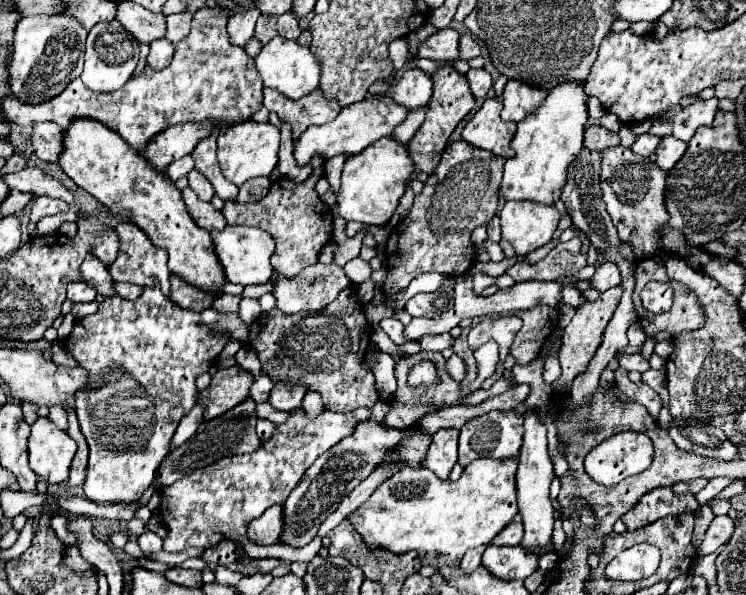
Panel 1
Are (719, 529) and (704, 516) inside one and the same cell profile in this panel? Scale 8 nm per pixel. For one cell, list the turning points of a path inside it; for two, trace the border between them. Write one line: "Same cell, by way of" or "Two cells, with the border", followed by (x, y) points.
Two cells, with the border (698, 550), (700, 544), (704, 541), (706, 530), (708, 530), (710, 524), (712, 523), (712, 520), (715, 517)

